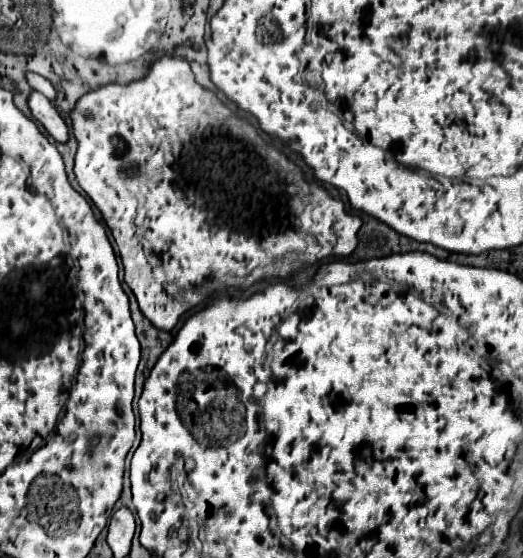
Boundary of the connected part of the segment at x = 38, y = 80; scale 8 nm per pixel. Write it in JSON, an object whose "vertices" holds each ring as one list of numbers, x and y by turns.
{"vertices":[[27,71,25,77,27,77,27,83,31,85,31,89,41,91,47,99,55,101,55,89,51,87,51,83,49,83,45,77,41,77,41,75,37,75,37,73,31,73,31,71]]}

